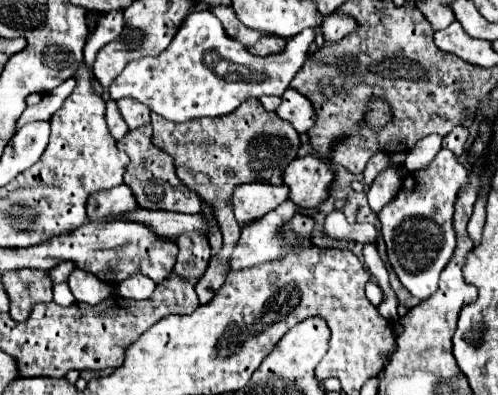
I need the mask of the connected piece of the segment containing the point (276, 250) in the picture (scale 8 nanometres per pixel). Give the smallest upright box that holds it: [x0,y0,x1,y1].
[231,202,297,270]

